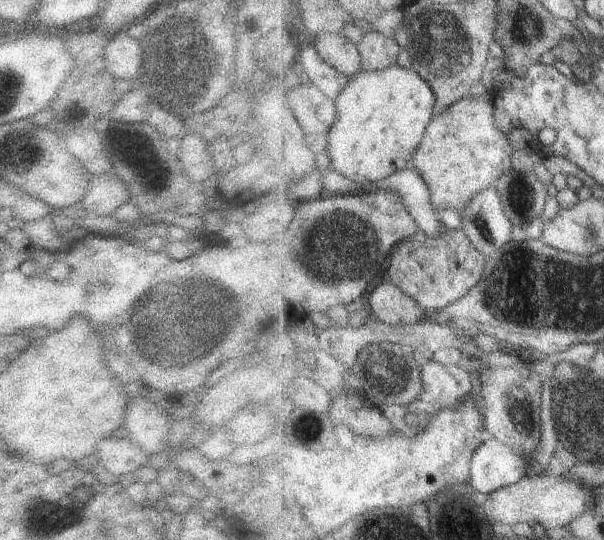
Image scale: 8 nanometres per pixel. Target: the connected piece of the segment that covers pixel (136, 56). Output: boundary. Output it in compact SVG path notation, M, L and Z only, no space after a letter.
M120 31L105 52L107 69L115 80L138 80L138 66L142 74L144 56L138 34Z

